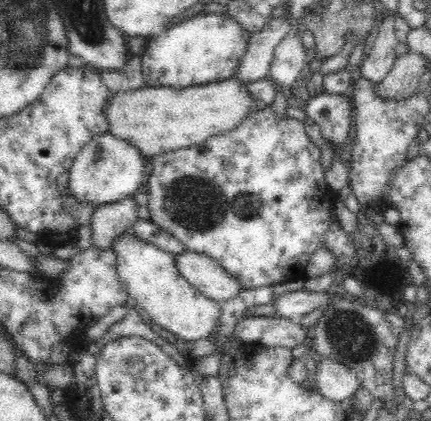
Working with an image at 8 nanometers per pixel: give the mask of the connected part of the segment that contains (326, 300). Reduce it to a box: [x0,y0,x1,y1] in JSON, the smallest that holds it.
[272,288,330,322]

